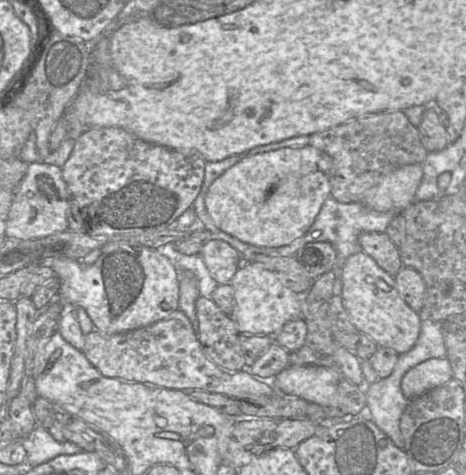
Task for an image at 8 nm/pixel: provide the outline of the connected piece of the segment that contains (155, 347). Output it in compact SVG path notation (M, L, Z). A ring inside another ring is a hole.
M180 310L139 329L107 335L93 331L85 335L81 352L105 377L151 383L166 389L202 390L227 397L272 396L277 394L273 379L259 379L249 371L231 372L220 368L203 352L193 326Z

